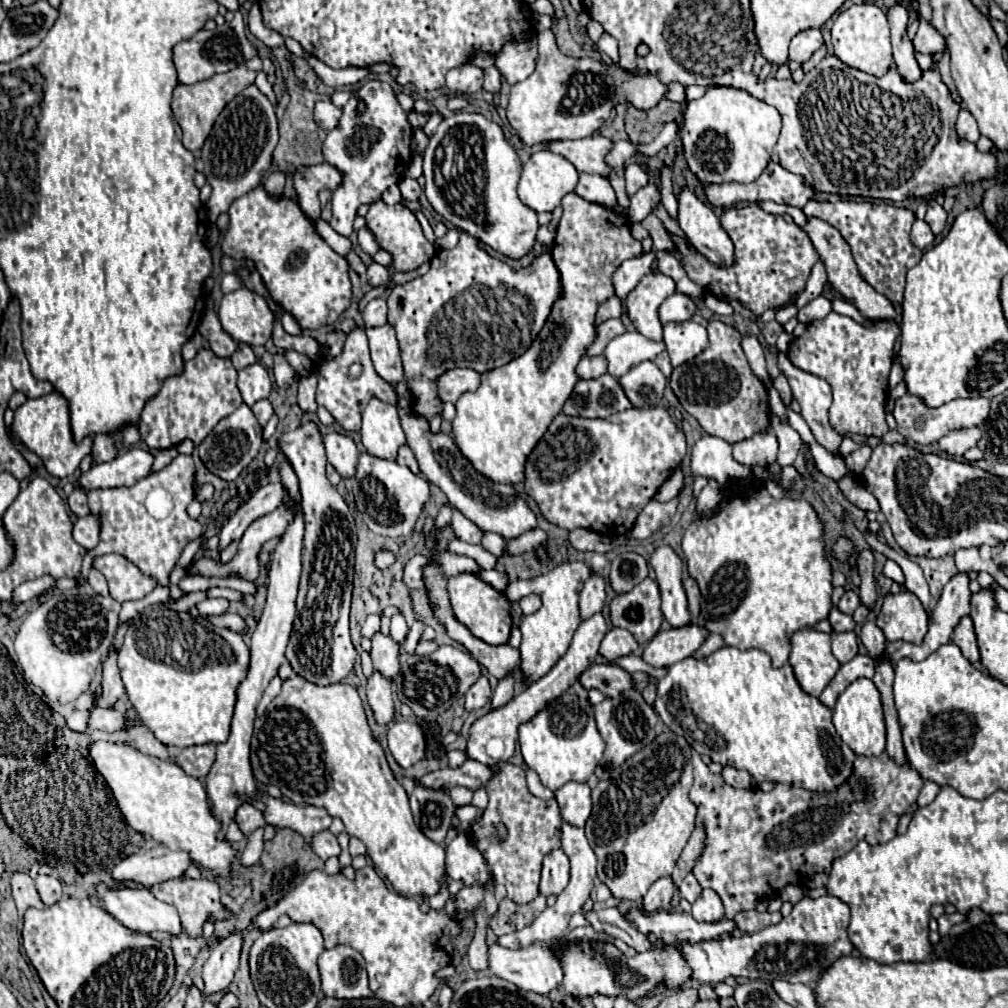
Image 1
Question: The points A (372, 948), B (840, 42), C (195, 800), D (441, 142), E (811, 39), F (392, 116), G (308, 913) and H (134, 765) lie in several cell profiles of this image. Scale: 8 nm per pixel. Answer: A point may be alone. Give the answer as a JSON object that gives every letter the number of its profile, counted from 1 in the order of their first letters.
{"A":1,"B":2,"C":3,"D":4,"E":5,"F":6,"G":1,"H":3}

